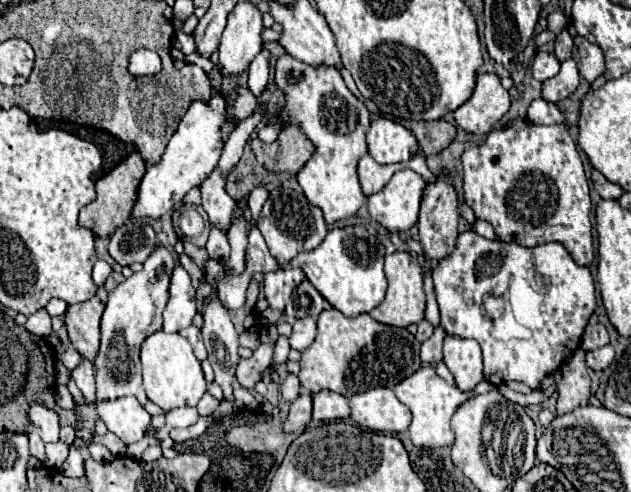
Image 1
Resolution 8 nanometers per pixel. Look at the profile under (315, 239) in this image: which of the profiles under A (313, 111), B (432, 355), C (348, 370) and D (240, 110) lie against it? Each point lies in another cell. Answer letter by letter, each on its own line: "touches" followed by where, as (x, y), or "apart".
A: touches (309, 200)
B: apart
C: apart
D: apart

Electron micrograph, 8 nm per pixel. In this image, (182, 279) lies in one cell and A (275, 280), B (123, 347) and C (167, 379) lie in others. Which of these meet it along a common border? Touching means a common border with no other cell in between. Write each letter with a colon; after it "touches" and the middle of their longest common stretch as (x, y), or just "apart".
A: apart
B: touches (167, 299)
C: touches (169, 332)

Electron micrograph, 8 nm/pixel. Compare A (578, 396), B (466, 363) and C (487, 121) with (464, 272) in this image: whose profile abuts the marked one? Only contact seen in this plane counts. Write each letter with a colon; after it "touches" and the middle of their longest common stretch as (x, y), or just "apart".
A: touches (569, 357)
B: touches (479, 346)
C: apart

